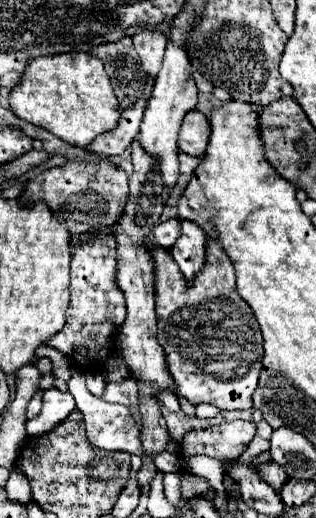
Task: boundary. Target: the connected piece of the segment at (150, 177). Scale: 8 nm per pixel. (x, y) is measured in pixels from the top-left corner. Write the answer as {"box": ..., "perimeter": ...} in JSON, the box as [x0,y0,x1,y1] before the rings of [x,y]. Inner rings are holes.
{"box":[116,140,174,488],"perimeter":[[[138,140],[132,142],[132,164],[134,164],[134,174],[130,176],[130,194],[128,194],[128,202],[124,208],[124,216],[120,218],[120,222],[116,224],[116,242],[118,242],[118,286],[126,296],[126,320],[118,332],[118,342],[120,342],[120,350],[124,356],[124,362],[128,364],[128,368],[132,370],[134,378],[138,380],[138,390],[142,396],[140,402],[140,412],[142,412],[142,450],[144,450],[144,458],[142,458],[142,468],[138,470],[136,478],[138,478],[138,486],[142,488],[144,484],[150,484],[156,476],[156,464],[154,464],[154,456],[164,452],[168,442],[170,442],[170,434],[166,428],[166,422],[160,414],[160,408],[156,404],[154,392],[156,390],[172,390],[174,382],[172,376],[166,368],[166,360],[164,360],[164,350],[156,340],[156,310],[154,310],[154,276],[152,276],[152,260],[150,256],[144,252],[144,244],[146,244],[146,236],[150,234],[150,230],[160,222],[160,214],[164,208],[164,200],[162,196],[162,176],[160,176],[160,160],[148,152],[144,152],[142,144],[138,144]]]}

